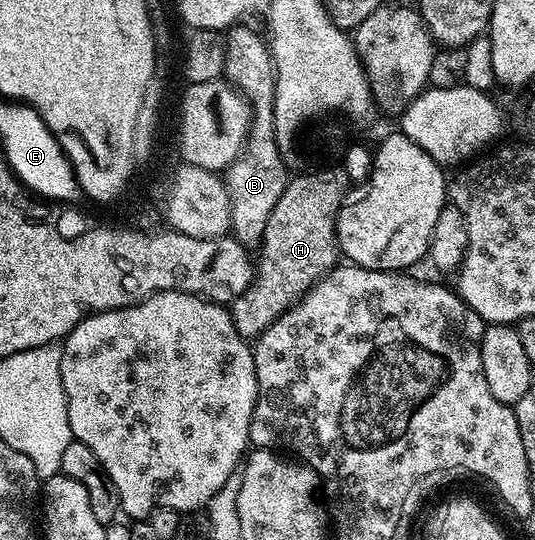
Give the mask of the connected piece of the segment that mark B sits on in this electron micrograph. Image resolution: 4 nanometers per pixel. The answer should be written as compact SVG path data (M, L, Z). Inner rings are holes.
M234 26L225 36L225 75L246 100L251 109L249 139L237 161L224 173L225 187L229 189L229 205L233 218L231 232L240 244L260 245L265 235L265 224L271 218L280 198L289 183L290 173L285 173L286 157L281 152L275 138L275 118L273 100L275 99L276 75L273 71L273 55L269 52L266 37L253 28Z

